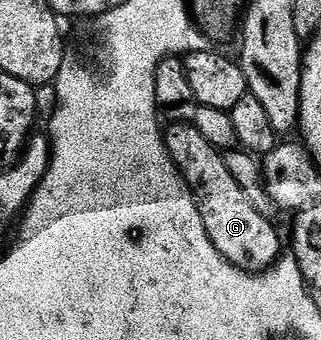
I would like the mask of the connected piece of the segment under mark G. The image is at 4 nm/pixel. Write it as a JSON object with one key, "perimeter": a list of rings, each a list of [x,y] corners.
{"perimeter":[[[192,123],[167,124],[164,129],[166,150],[178,174],[184,179],[186,186],[198,205],[200,215],[204,219],[204,227],[208,231],[208,239],[216,247],[216,251],[228,263],[246,273],[261,275],[278,264],[283,256],[282,241],[274,230],[274,221],[260,215],[256,207],[252,207],[248,195],[240,191],[236,179],[228,171],[228,163],[223,150],[212,147],[200,131]]]}

